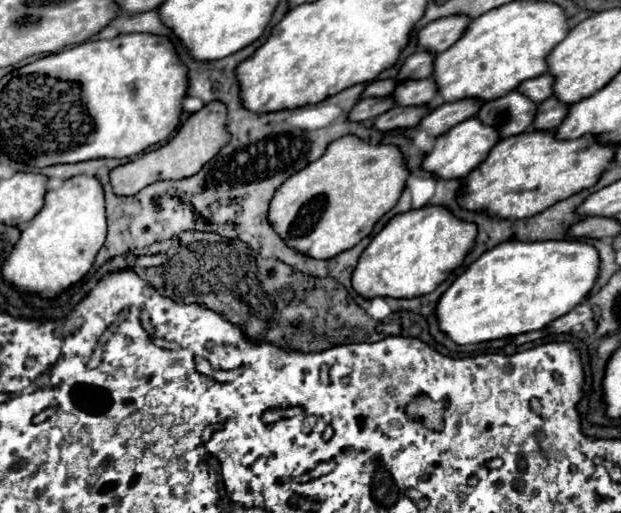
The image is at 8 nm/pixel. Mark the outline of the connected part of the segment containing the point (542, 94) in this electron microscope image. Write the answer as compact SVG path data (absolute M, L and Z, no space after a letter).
M543 74L543 76L521 82L517 90L539 104L539 102L547 100L549 96L553 96L553 84L555 84L555 78L551 74Z

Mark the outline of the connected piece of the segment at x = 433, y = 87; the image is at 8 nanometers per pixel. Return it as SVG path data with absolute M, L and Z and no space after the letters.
M433 78L423 80L407 80L405 84L399 84L393 92L399 106L417 106L417 104L429 104L437 96L437 84Z

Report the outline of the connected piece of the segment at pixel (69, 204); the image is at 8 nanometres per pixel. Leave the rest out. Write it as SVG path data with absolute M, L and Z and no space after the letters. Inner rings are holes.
M73 176L45 196L41 212L23 228L19 242L3 264L3 278L19 290L43 294L47 298L61 294L81 280L105 242L105 194L95 176Z

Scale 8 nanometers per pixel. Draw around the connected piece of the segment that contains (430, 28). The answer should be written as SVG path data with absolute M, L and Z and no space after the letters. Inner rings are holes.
M447 16L447 18L439 18L431 24L427 24L425 28L421 28L421 32L417 34L419 38L419 46L423 50L429 50L433 54L445 52L447 48L451 48L467 30L471 18L469 16Z

